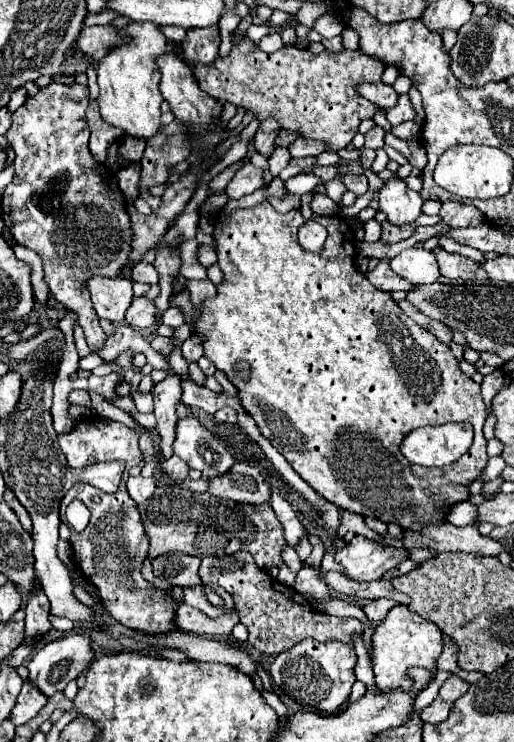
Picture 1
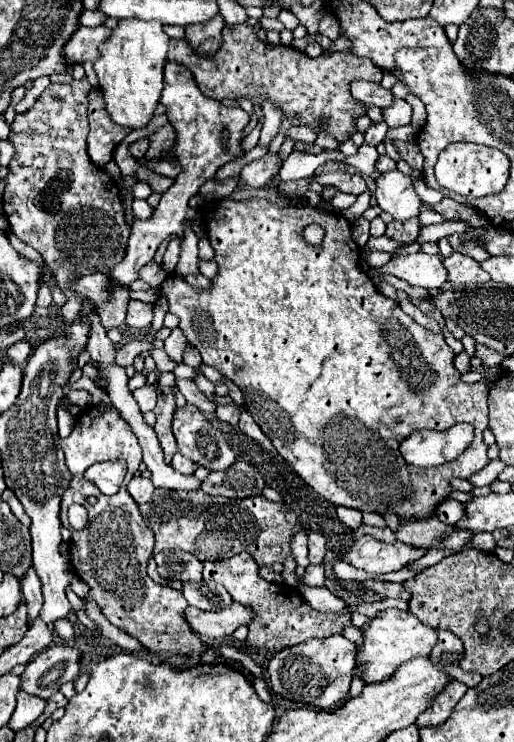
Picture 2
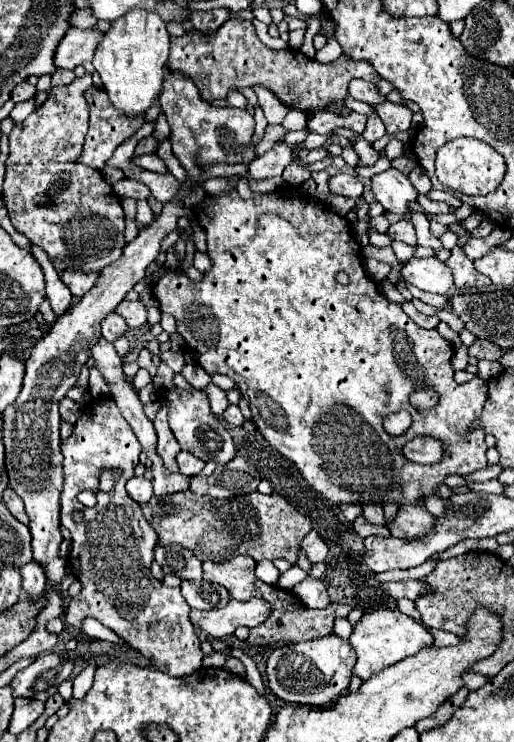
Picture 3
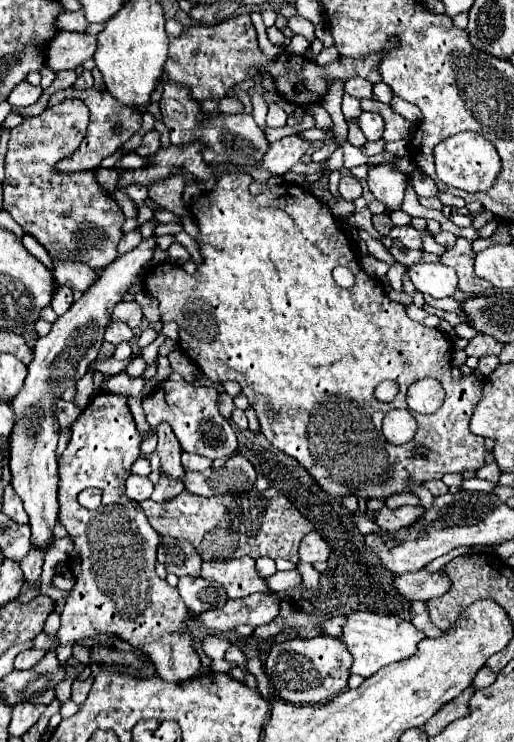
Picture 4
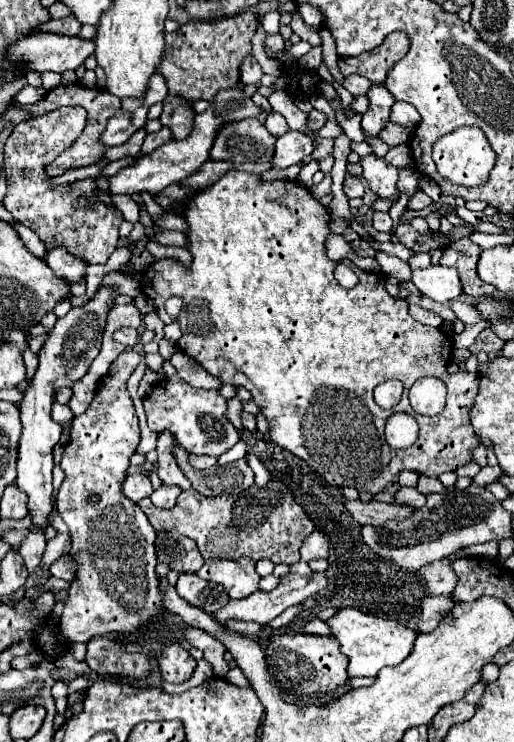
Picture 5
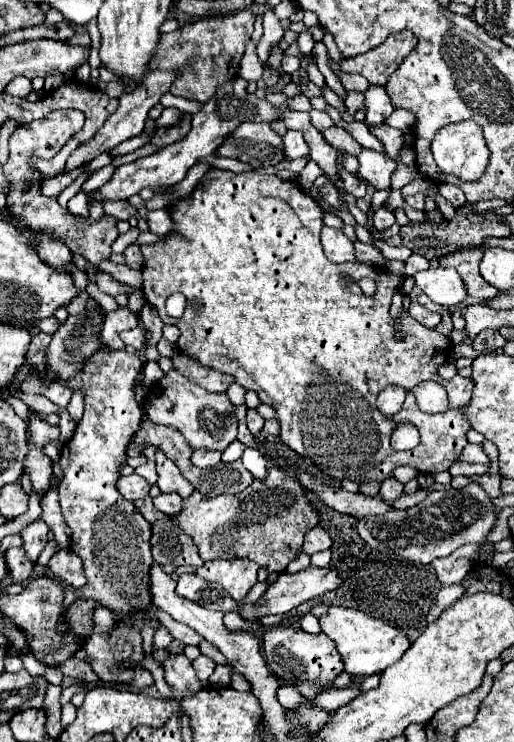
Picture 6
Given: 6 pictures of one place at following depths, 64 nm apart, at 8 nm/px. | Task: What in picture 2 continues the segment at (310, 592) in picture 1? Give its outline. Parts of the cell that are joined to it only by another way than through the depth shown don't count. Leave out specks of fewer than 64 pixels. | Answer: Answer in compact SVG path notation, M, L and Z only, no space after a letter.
M310 564L300 582L306 586L324 586L324 566L322 564L320 566Z

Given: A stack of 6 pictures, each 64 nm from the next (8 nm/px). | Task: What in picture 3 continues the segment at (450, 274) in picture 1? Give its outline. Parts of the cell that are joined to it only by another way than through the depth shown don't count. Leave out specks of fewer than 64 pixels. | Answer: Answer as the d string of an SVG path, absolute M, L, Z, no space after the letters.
M460 246L452 248L452 256L446 260L446 266L452 270L456 288L483 288L491 284L491 280L474 268L474 262L462 252Z

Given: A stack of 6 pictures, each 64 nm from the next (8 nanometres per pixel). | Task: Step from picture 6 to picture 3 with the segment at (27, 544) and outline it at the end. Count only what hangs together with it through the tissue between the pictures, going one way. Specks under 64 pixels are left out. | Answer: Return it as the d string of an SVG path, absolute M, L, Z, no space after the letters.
M30 562L24 568L20 568L20 574L22 574L22 590L26 592L28 600L32 602L40 600L46 586L44 572L40 572L40 566L36 562Z

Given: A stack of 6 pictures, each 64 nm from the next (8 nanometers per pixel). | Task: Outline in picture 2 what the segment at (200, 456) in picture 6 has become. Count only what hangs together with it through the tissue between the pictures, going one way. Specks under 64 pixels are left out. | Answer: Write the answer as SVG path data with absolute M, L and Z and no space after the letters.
M178 452L174 454L174 458L172 458L170 466L172 466L176 472L180 472L180 474L194 474L194 470L198 468L196 464L192 464L192 460L188 460L186 456L182 458Z

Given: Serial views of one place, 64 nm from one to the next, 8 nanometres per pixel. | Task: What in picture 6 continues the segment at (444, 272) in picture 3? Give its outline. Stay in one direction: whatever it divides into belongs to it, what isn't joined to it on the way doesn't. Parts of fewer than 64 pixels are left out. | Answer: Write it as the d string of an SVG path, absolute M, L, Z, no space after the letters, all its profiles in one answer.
M428 268L422 272L416 272L414 276L416 286L436 304L442 306L458 306L464 302L466 288L462 284L462 278L454 268Z

